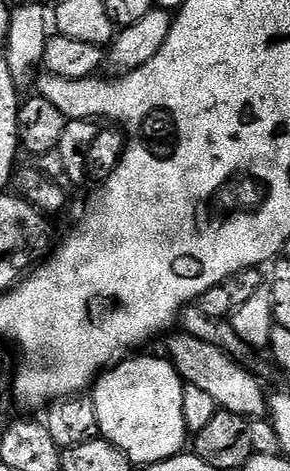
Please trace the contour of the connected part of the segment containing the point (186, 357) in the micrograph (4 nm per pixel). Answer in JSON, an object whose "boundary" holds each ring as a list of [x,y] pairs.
{"boundary":[[[186,332],[172,333],[167,340],[166,353],[186,385],[201,388],[201,392],[213,396],[218,409],[228,410],[248,420],[268,417],[268,391],[263,391],[262,384],[258,382],[260,379],[254,373],[251,375],[244,363],[235,361],[221,348],[213,344],[205,344],[205,340],[197,340]]]}

